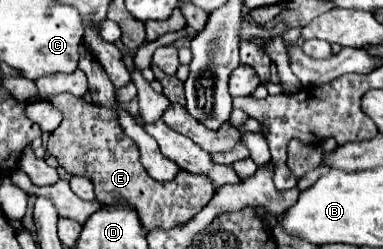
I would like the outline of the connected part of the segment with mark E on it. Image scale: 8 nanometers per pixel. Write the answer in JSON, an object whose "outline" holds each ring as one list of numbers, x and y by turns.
{"outline":[[57,94,51,104,63,112,63,122,55,128,47,142,47,152,59,160,71,176,87,176,93,186,97,200,107,206,117,202,137,210,143,228,173,228,175,224,187,222,195,216,213,196,215,184,209,176,197,176,181,170,169,182,157,182,139,162,137,146,123,134,115,114,109,108,95,106,73,94]]}

